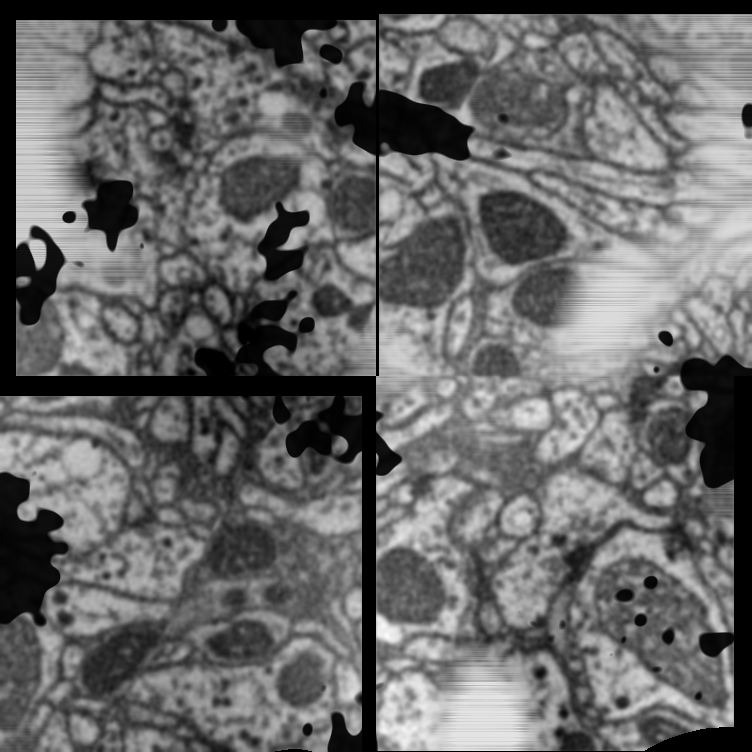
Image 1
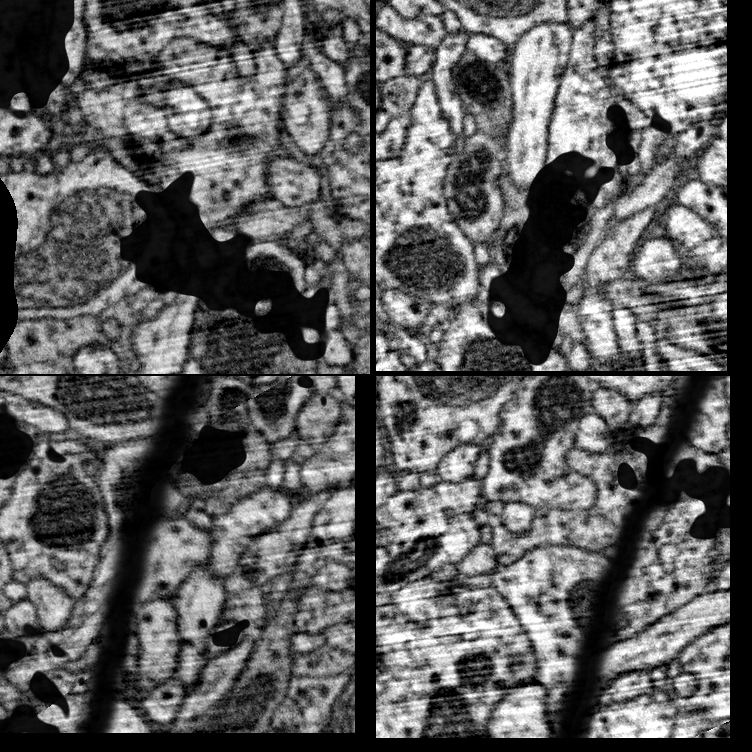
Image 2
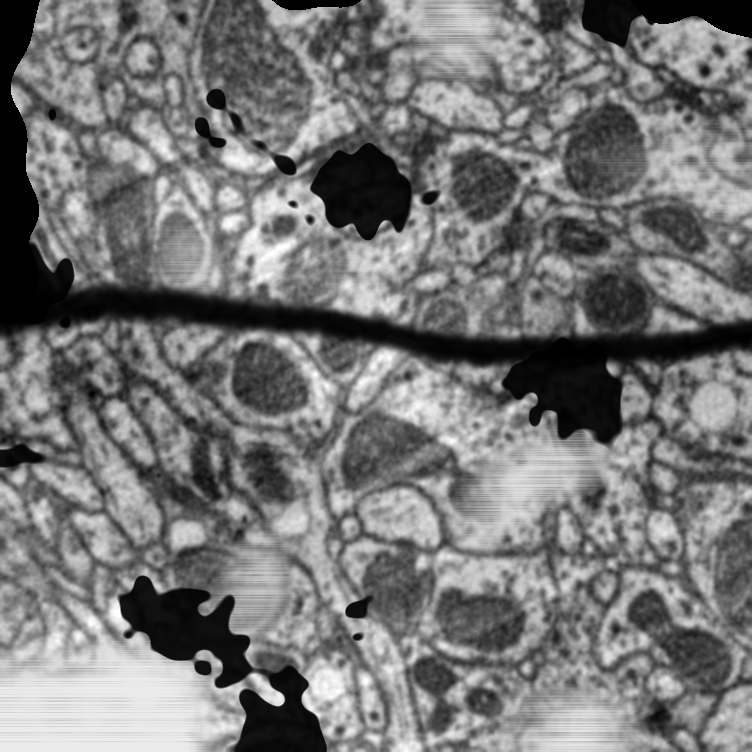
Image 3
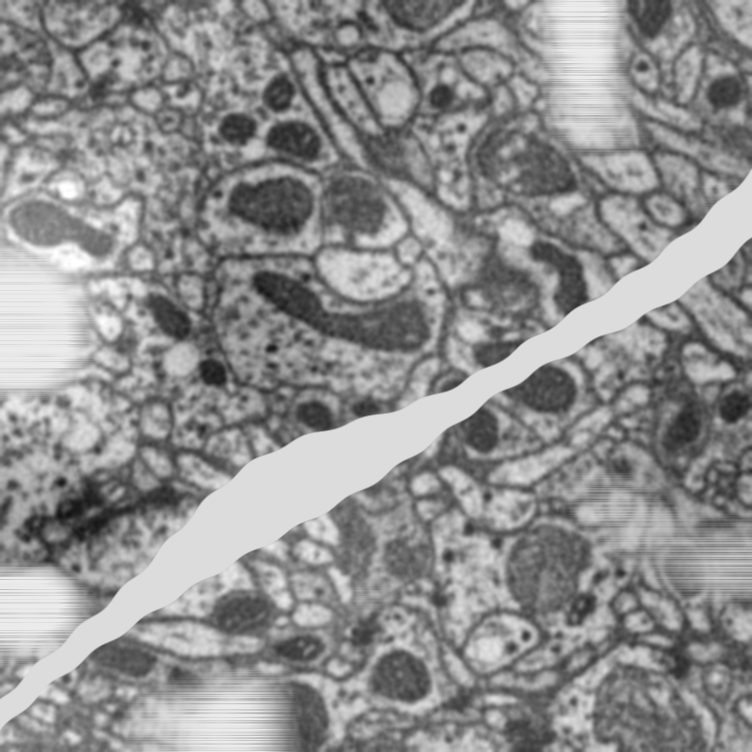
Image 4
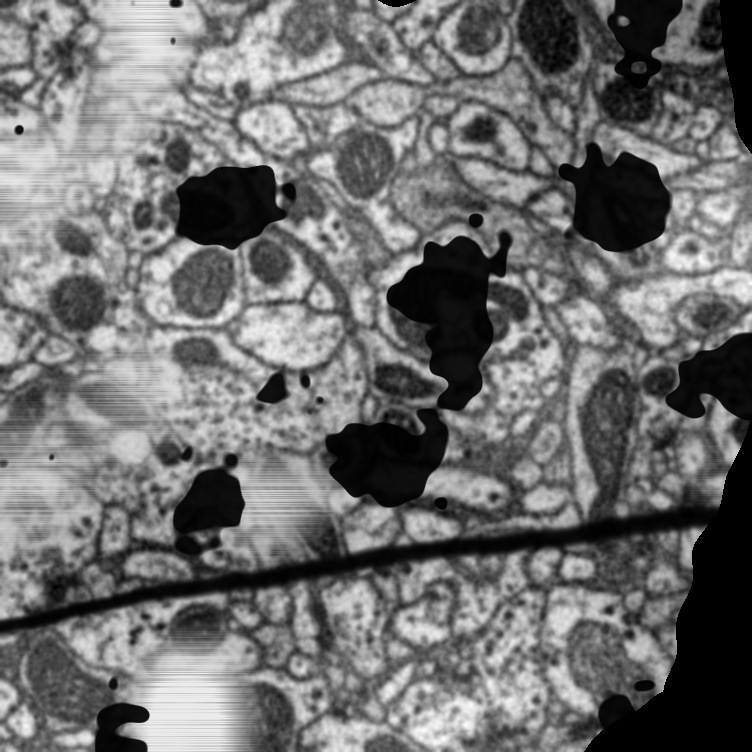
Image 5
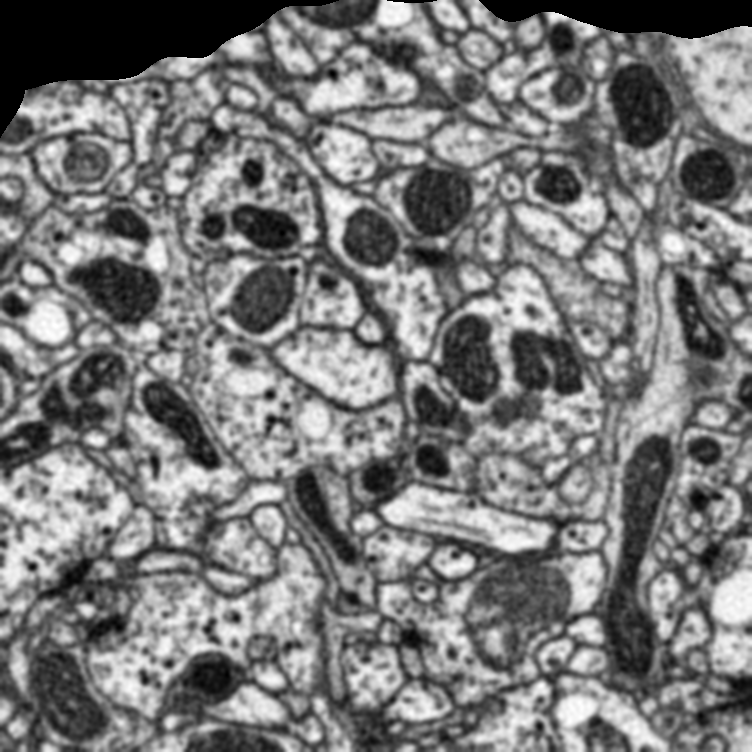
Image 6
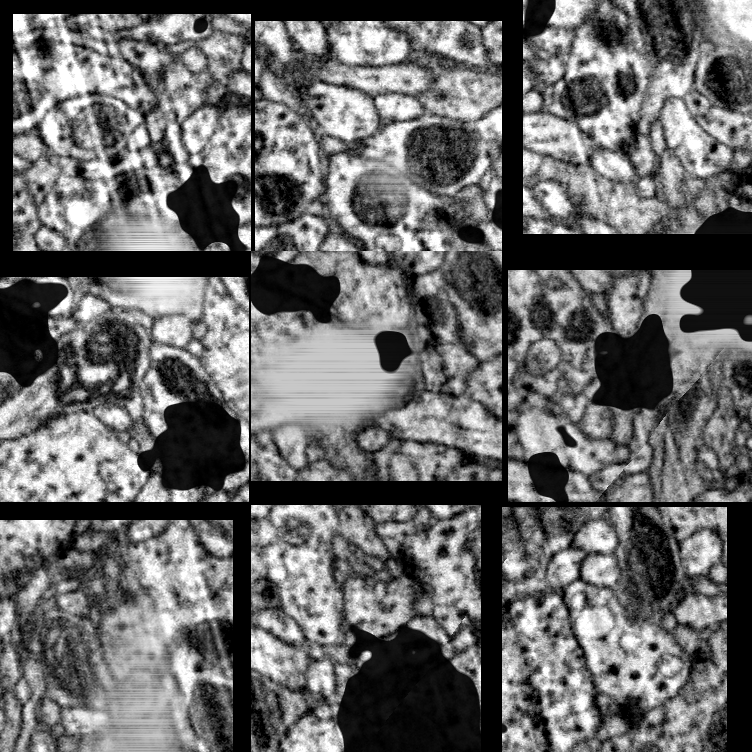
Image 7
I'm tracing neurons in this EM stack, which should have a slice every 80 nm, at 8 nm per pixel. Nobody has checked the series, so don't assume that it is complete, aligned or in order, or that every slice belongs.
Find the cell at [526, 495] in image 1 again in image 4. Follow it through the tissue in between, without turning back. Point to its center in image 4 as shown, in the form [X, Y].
[501, 639]

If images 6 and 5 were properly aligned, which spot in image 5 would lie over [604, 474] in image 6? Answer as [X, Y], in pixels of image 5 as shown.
[568, 420]

